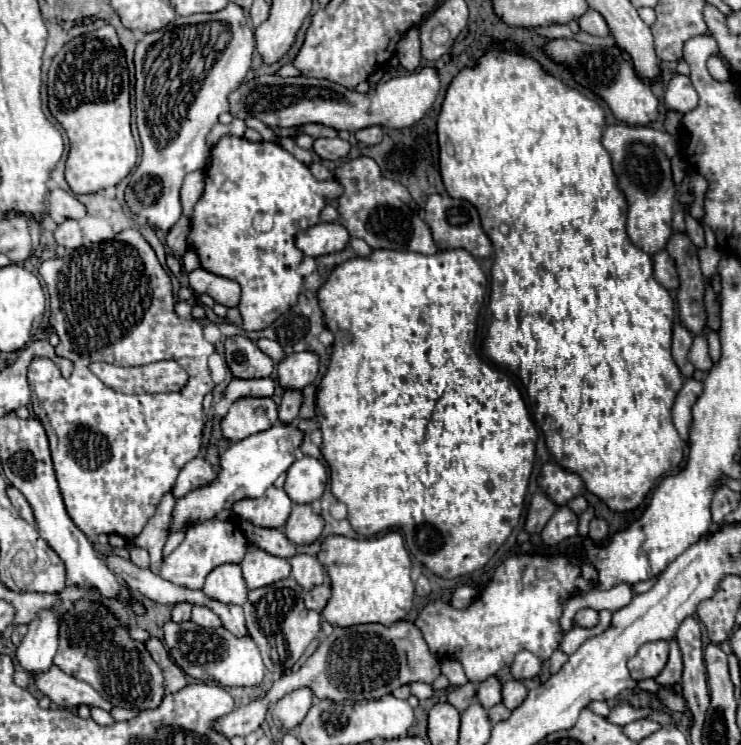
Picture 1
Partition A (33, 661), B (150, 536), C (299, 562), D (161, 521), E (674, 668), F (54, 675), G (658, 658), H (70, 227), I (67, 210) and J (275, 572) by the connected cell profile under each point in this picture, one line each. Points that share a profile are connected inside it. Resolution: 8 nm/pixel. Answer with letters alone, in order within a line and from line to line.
A
B D
C
E
F
G
H
I
J

